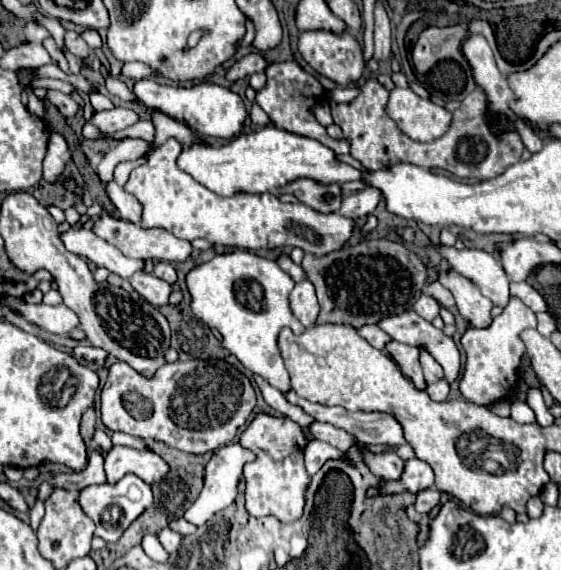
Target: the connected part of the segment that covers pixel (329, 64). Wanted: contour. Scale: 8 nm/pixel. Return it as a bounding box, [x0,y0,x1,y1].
[299,29,365,87]

